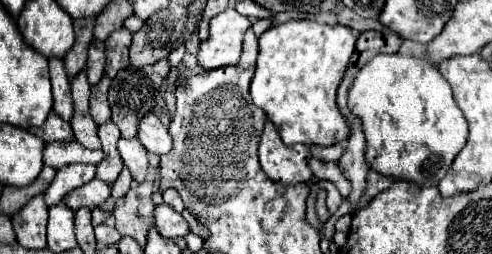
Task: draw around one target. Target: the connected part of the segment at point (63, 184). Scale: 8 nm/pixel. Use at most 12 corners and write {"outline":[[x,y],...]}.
{"outline":[[95,165],[57,169],[45,191],[49,207],[95,177]]}

